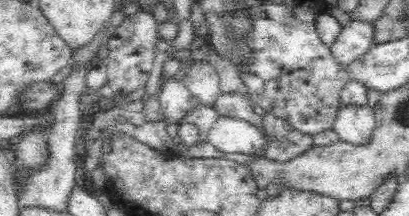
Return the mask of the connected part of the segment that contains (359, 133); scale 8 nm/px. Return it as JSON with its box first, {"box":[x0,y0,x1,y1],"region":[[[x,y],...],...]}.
{"box":[331,103,374,145],"region":[[[369,103],[351,104],[341,105],[331,130],[337,135],[338,140],[359,145],[368,141],[374,127],[372,106]]]}

